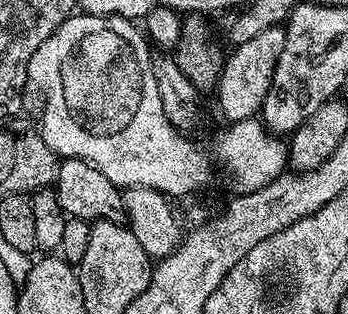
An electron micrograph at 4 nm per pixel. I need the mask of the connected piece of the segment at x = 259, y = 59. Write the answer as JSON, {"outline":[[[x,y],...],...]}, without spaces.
{"outline":[[[279,25],[272,29],[264,29],[257,37],[237,44],[234,52],[225,56],[222,71],[218,74],[218,107],[222,115],[230,123],[239,123],[245,119],[255,118],[262,110],[264,97],[268,97],[268,89],[272,85],[272,73],[276,73],[276,61],[280,61],[280,53],[284,49],[286,28]]]}

